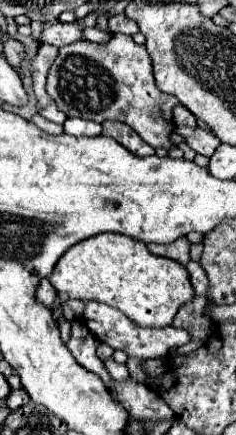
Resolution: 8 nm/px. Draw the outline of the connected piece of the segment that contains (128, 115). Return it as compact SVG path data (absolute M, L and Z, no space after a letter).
M113 35L107 45L77 41L61 47L47 77L47 93L67 117L91 119L95 123L107 119L121 121L151 147L173 147L169 141L173 131L171 109L179 101L157 89L149 53L129 35Z

